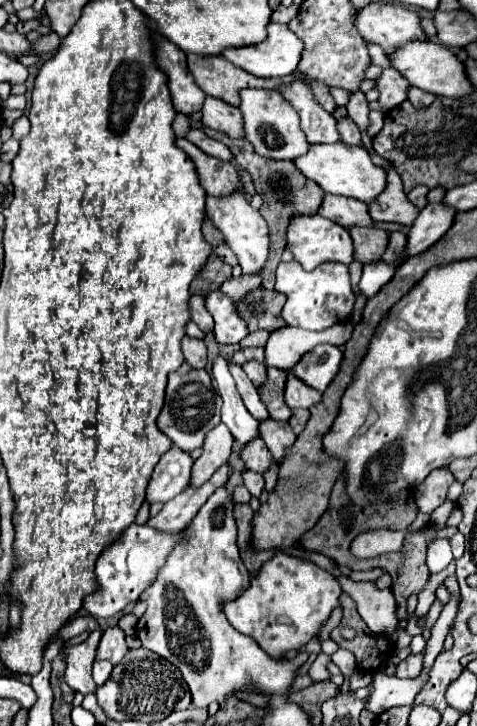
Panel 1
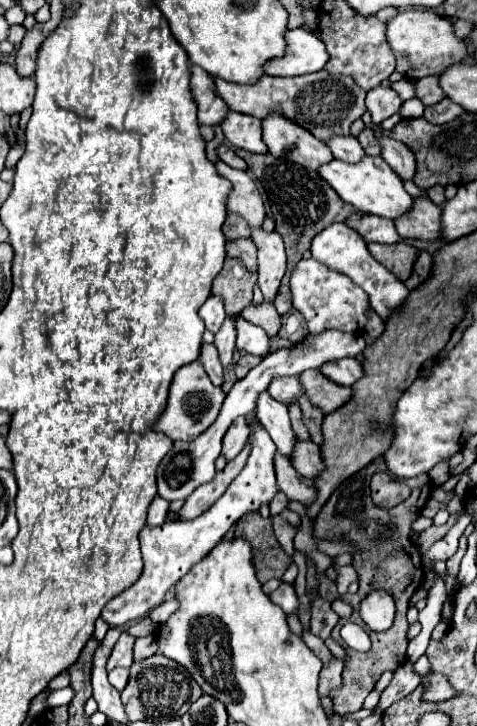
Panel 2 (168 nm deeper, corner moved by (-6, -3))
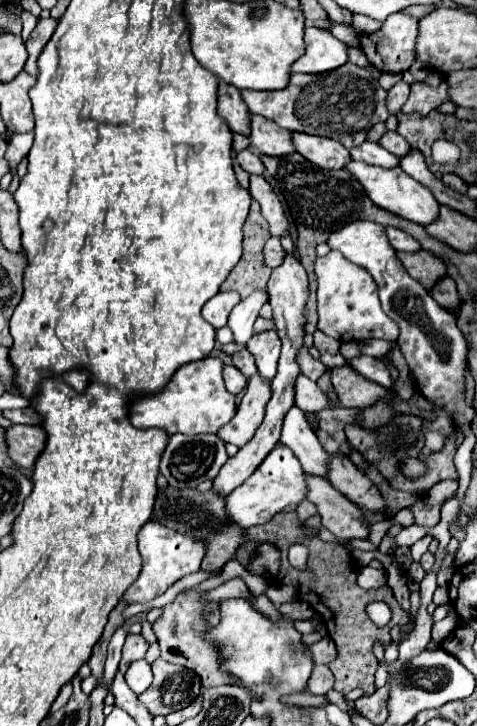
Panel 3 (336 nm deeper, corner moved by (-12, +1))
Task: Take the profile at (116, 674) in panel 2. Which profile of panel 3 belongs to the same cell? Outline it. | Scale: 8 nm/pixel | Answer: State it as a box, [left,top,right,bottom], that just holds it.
[126,660,152,694]

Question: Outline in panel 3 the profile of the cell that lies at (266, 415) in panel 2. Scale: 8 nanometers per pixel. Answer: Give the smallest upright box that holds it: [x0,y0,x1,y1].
[280,408,328,478]

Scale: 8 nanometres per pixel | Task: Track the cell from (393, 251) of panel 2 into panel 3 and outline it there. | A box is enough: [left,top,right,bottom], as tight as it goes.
[398,250,446,290]

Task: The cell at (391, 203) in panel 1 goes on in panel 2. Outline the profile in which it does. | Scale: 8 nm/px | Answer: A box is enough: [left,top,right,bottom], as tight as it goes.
[394,196,442,240]

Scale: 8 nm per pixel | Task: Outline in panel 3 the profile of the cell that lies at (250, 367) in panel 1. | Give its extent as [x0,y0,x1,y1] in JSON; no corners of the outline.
[296,376,330,412]

